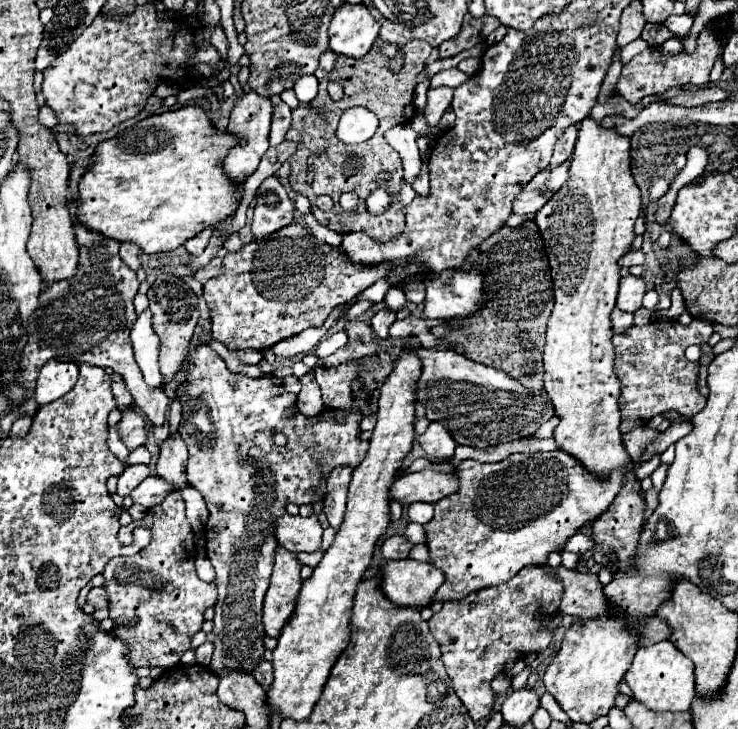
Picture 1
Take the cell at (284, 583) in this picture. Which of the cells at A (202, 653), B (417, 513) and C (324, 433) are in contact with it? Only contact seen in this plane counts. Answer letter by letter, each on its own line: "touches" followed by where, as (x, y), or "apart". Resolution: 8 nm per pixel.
A: apart
B: apart
C: touches (266, 591)

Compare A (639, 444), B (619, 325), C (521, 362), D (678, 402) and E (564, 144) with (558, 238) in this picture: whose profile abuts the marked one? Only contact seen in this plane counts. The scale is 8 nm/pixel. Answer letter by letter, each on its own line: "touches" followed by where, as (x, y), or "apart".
A: touches (627, 450)
B: touches (611, 320)
C: touches (554, 299)
D: touches (620, 384)
E: touches (575, 140)

